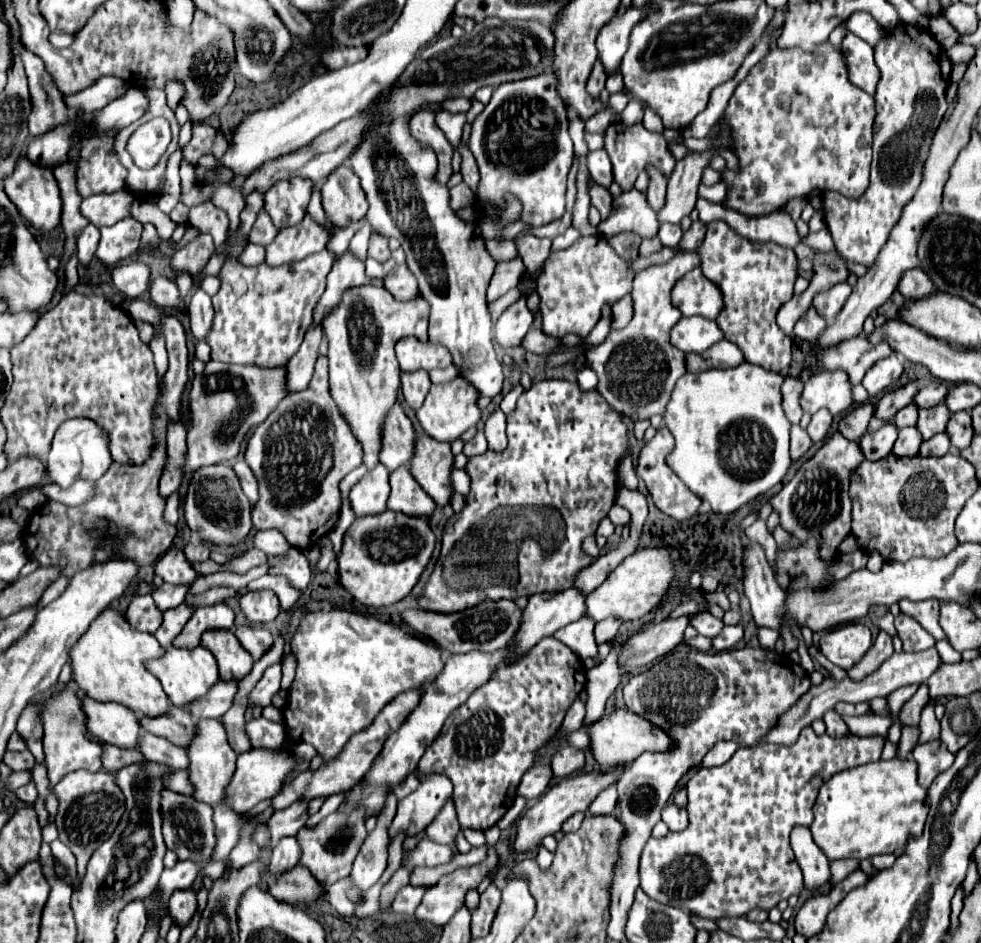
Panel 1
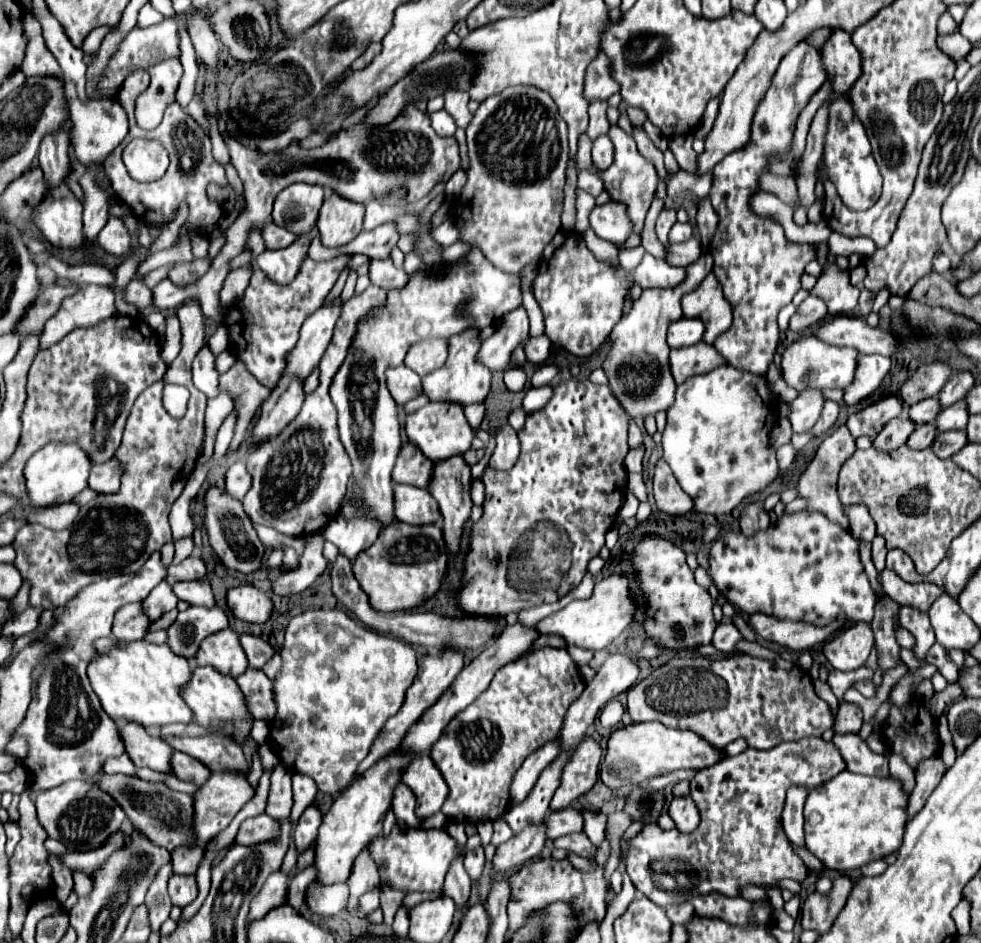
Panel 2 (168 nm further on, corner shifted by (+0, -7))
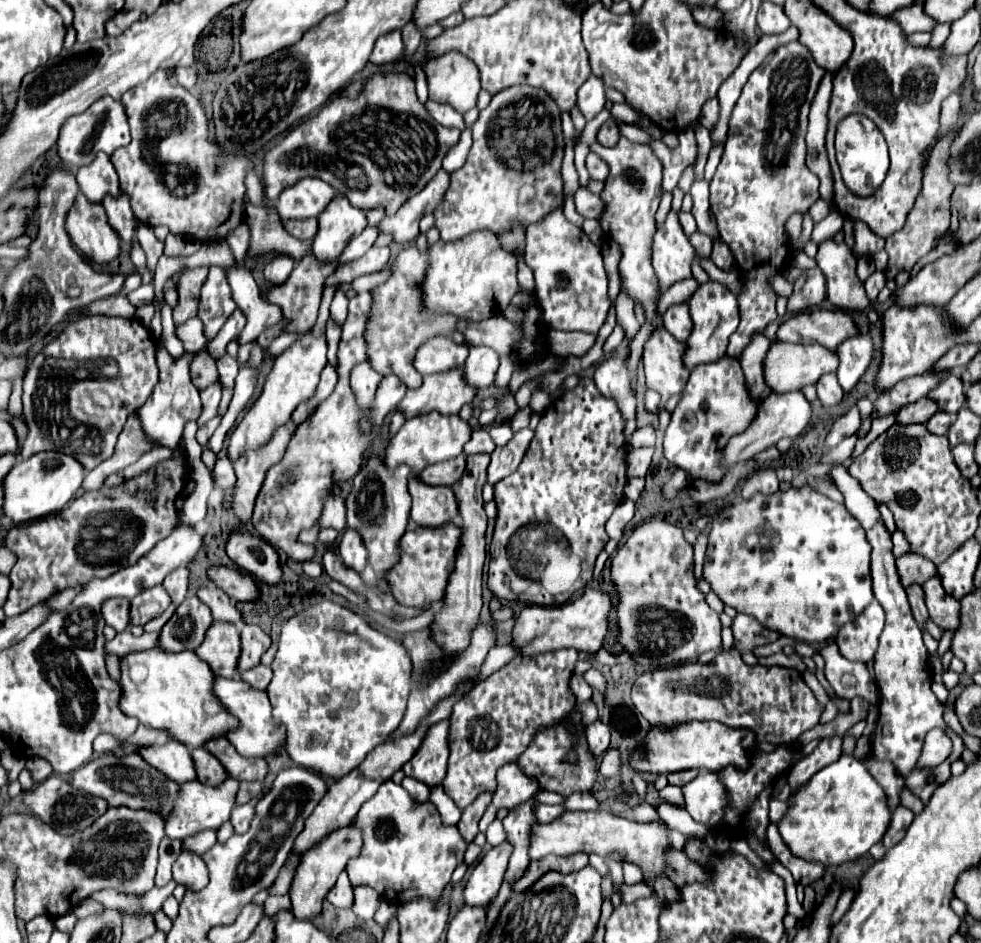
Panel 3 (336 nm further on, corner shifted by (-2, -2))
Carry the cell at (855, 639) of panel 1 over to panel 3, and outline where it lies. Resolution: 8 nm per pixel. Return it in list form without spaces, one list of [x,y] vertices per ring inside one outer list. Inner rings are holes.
[[[874,600],[854,622],[848,622],[838,630],[834,642],[840,654],[852,662],[870,662],[878,648],[878,638],[884,628],[884,610]]]

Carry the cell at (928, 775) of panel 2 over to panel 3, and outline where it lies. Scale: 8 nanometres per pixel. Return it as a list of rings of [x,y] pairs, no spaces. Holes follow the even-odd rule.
[[[898,806],[898,810],[892,812],[892,822],[890,822],[890,828],[884,835],[882,842],[886,849],[894,847],[906,834],[910,822],[914,820],[914,812],[910,808],[902,808]]]

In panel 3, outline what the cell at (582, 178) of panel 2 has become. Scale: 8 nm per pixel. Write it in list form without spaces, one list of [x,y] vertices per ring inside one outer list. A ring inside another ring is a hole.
[[[588,154],[586,158],[586,168],[588,168],[588,174],[592,180],[604,180],[608,176],[608,166],[604,160],[600,160],[596,154]]]

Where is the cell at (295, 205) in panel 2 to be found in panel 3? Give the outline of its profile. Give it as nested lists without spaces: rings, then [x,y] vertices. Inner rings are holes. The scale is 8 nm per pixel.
[[[302,178],[292,188],[286,188],[276,200],[276,208],[282,220],[318,218],[320,212],[334,198],[334,188],[320,178]]]

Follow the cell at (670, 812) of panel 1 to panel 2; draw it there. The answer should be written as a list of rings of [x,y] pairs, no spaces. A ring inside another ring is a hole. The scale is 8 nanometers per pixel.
[[[674,797],[668,807],[670,817],[676,821],[676,829],[680,831],[694,831],[700,823],[700,811],[696,809],[696,803],[692,797]]]

